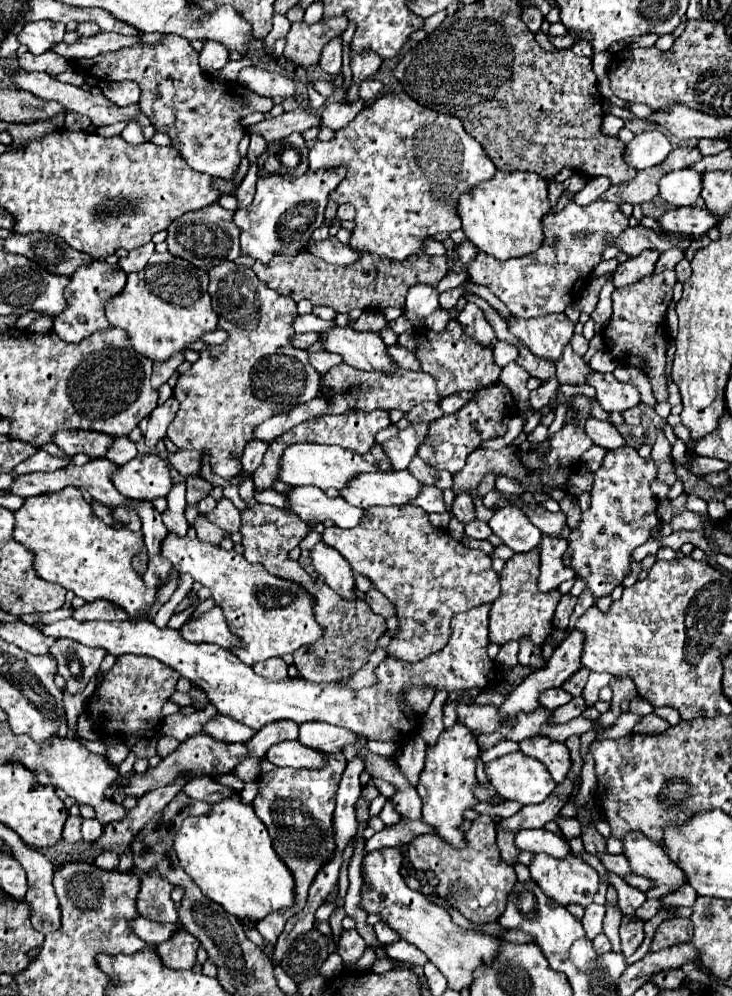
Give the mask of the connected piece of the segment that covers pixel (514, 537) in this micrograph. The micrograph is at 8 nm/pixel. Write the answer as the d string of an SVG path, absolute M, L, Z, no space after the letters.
M511 504L495 510L493 518L489 520L489 528L513 552L529 552L541 542L541 532L537 530L537 526L531 524L521 508Z

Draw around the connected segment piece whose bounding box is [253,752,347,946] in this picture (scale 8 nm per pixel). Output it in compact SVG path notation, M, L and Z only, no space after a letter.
M343 752L329 754L327 764L321 770L293 770L293 768L275 768L259 778L259 796L253 802L255 814L267 826L273 848L281 860L289 866L295 876L295 894L297 902L291 908L269 914L265 920L257 922L257 930L269 946L275 946L279 934L285 928L285 922L295 914L295 908L303 908L307 900L307 890L319 872L319 868L331 858L333 842L333 810L335 810L335 792L345 770Z

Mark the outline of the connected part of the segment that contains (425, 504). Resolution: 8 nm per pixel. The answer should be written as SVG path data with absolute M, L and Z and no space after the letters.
M423 486L421 494L415 500L411 500L411 504L421 506L425 512L449 512L443 502L443 492L435 486Z

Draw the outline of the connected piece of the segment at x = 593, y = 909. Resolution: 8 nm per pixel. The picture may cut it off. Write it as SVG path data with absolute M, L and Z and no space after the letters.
M589 904L585 908L585 916L583 916L583 928L587 932L587 936L593 940L599 932L601 932L601 924L603 924L603 916L605 916L605 906L599 904Z

